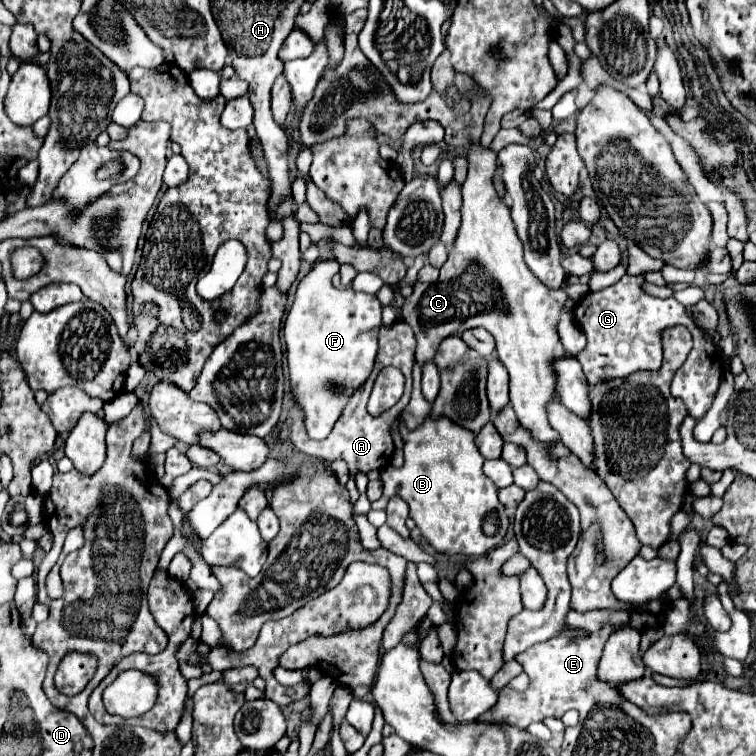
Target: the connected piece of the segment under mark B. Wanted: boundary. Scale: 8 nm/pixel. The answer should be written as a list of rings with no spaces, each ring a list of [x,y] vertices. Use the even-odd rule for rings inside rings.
[[[431,415],[413,431],[401,421],[399,433],[405,443],[405,463],[401,469],[381,471],[383,495],[372,504],[374,510],[384,510],[389,499],[399,495],[409,505],[409,517],[439,553],[479,557],[499,547],[509,519],[503,503],[497,499],[495,483],[483,473],[485,457],[475,445],[475,435],[447,417],[435,419]],[[487,527],[495,531],[487,533]]]

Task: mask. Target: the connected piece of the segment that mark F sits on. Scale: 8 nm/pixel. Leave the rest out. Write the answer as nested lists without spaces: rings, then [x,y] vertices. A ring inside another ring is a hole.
[[[335,259],[317,261],[301,279],[283,327],[291,391],[305,409],[305,427],[311,439],[325,439],[331,433],[347,395],[371,375],[377,355],[381,303],[375,295],[337,289],[333,285],[337,273],[339,263]]]

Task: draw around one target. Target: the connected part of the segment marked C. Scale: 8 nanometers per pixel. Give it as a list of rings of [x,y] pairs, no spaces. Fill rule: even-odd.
[[[483,145],[467,147],[465,159],[469,171],[461,187],[461,227],[453,249],[435,283],[417,283],[413,287],[413,295],[405,299],[401,315],[415,331],[415,359],[421,365],[433,359],[439,343],[449,335],[461,335],[473,327],[485,327],[493,333],[497,355],[511,377],[511,407],[521,427],[531,433],[531,439],[553,447],[559,443],[559,433],[549,425],[547,403],[559,403],[559,395],[555,395],[555,371],[551,371],[551,363],[559,355],[569,355],[557,331],[561,309],[569,297],[563,289],[555,291],[539,283],[523,261],[523,245],[517,239],[519,235],[515,235],[511,209],[499,199],[493,185],[497,153]],[[471,265],[479,265],[481,269],[469,269]],[[483,301],[503,301],[505,311],[493,309],[483,313]]]

